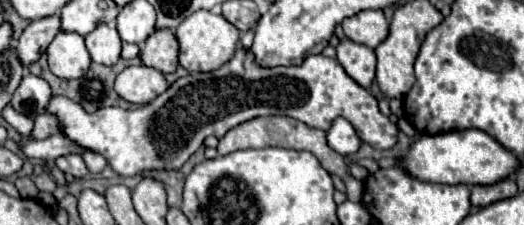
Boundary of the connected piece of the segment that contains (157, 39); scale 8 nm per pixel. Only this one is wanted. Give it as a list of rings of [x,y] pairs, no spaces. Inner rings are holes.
[[[156,30],[146,40],[146,48],[140,52],[140,58],[146,66],[170,74],[178,66],[178,40],[172,30]]]

